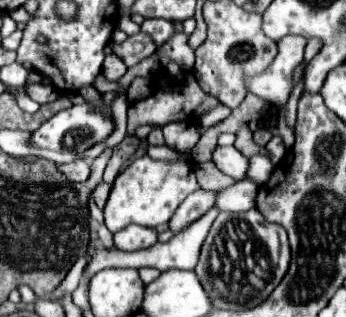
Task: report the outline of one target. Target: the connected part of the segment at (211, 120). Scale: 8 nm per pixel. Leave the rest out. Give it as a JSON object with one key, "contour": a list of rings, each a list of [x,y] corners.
{"contour":[[[222,103],[216,105],[216,109],[212,109],[212,113],[208,113],[208,117],[204,117],[204,121],[200,121],[200,125],[198,125],[198,133],[208,131],[212,125],[224,121],[230,113],[232,113],[232,109],[228,109],[226,105],[222,105]]]}

